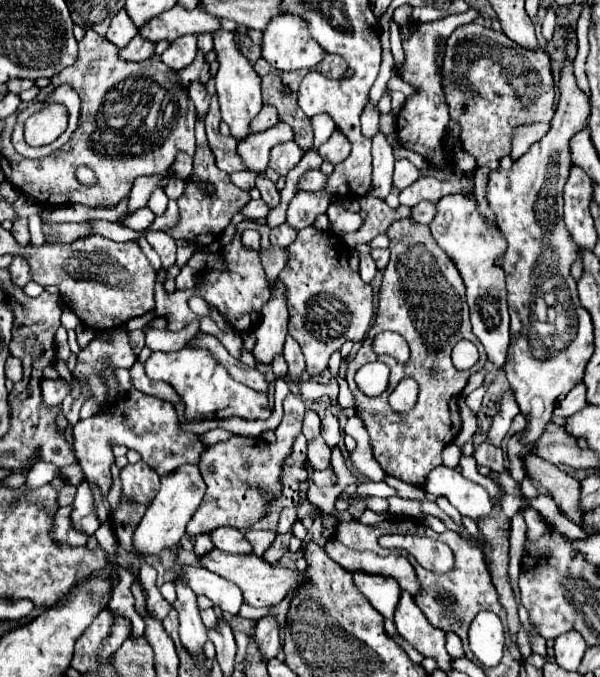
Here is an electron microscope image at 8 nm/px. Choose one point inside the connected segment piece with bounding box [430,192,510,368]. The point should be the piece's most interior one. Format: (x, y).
(474, 244)

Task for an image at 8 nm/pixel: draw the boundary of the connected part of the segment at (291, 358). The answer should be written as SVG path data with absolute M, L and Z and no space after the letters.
M286 338L286 344L284 344L284 358L286 358L286 364L288 364L288 378L298 384L306 372L306 362L304 362L304 354L298 346L298 342L294 342L294 338Z

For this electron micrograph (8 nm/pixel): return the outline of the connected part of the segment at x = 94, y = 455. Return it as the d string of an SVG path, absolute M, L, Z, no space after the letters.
M132 388L124 398L110 402L106 410L108 412L98 412L74 426L74 450L78 450L76 456L80 460L80 468L84 470L86 480L100 490L102 498L108 494L108 468L114 464L112 448L116 444L124 444L130 450L136 450L142 460L160 476L188 462L198 464L204 444L196 434L188 434L180 428L176 410L170 402Z

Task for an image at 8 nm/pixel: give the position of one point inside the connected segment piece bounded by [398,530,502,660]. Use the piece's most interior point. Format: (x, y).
(450, 602)

